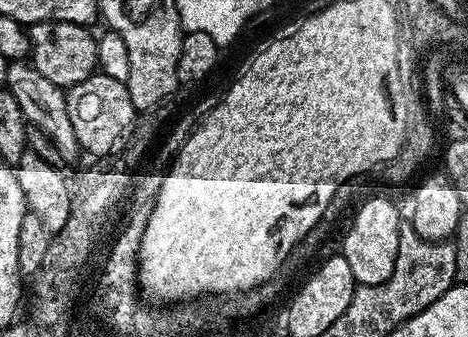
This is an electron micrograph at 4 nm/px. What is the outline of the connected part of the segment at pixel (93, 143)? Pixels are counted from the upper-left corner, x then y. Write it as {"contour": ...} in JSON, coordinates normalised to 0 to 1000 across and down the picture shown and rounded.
{"contour":[[[216,220],[192,226],[179,243],[145,264],[141,315],[169,442],[177,454],[194,451],[201,463],[226,463],[250,427],[254,436],[256,418],[276,395],[291,341],[267,246]]]}

